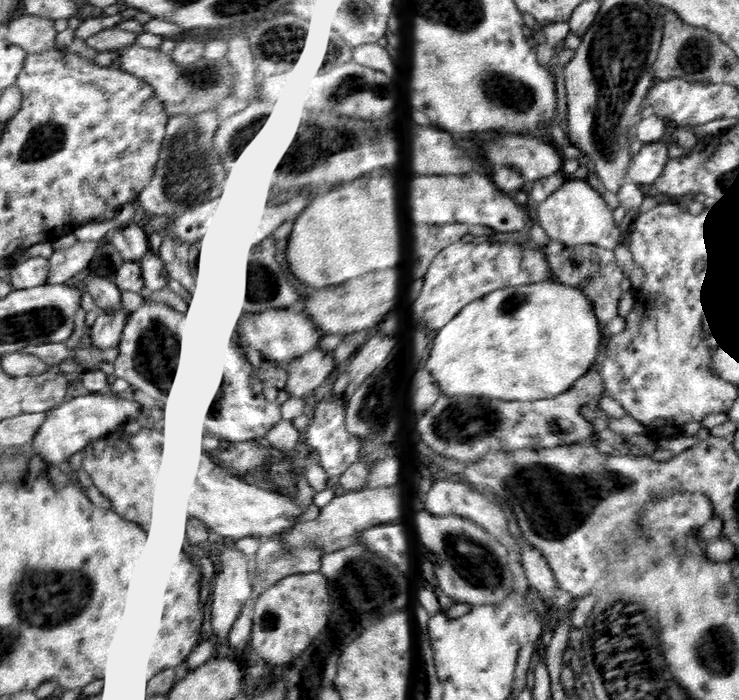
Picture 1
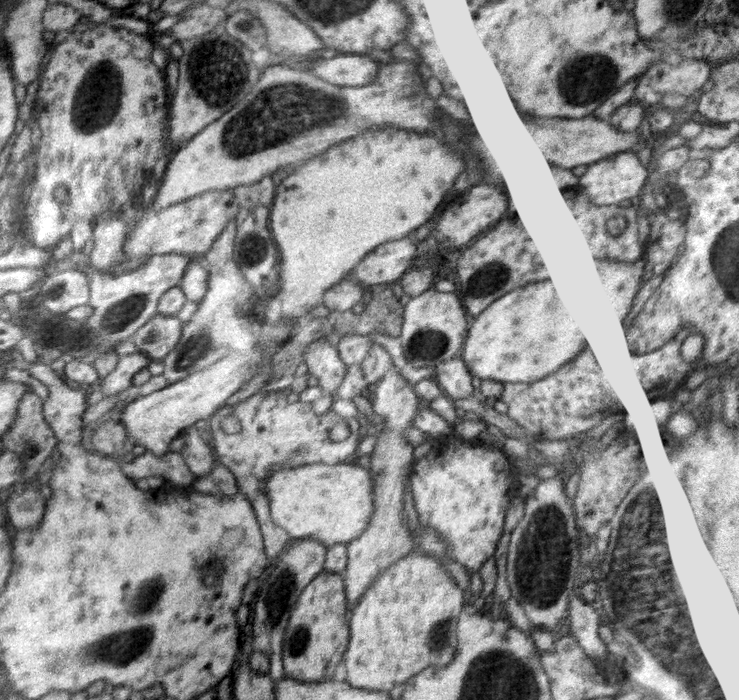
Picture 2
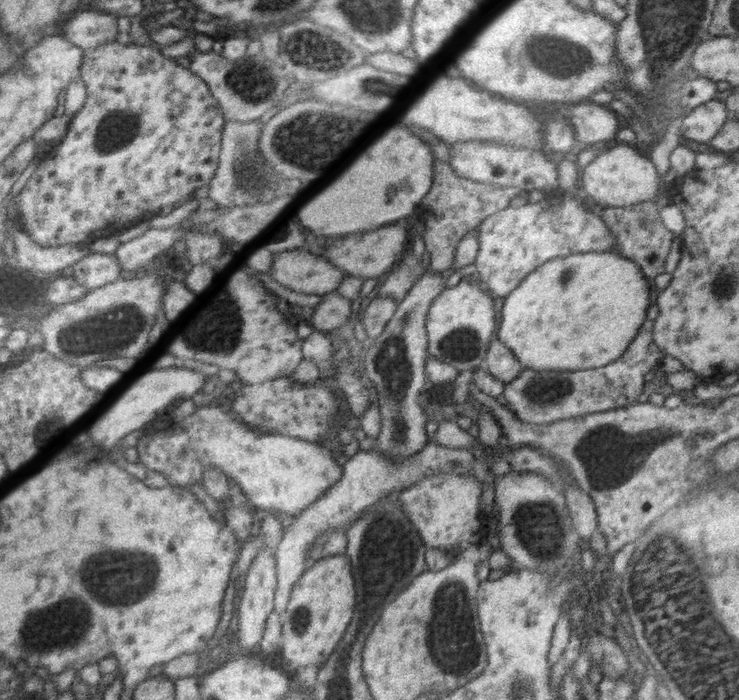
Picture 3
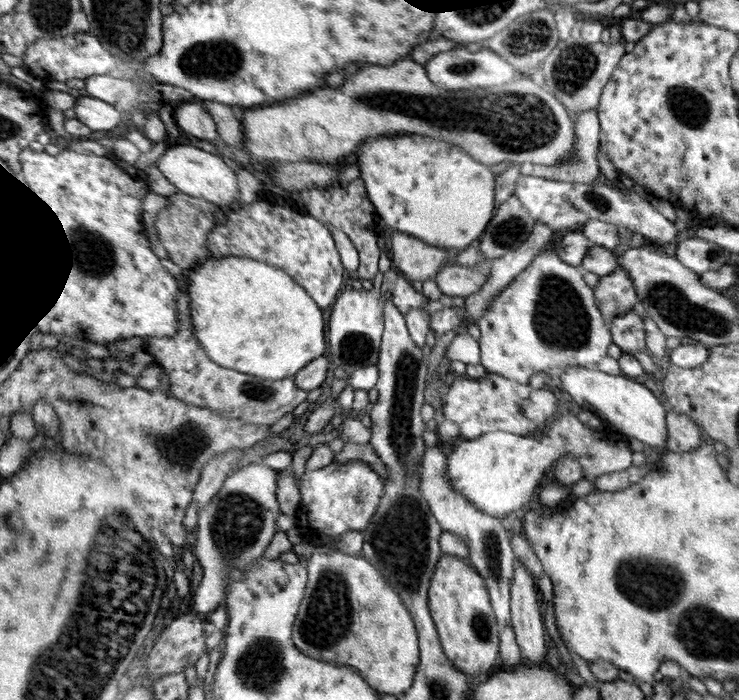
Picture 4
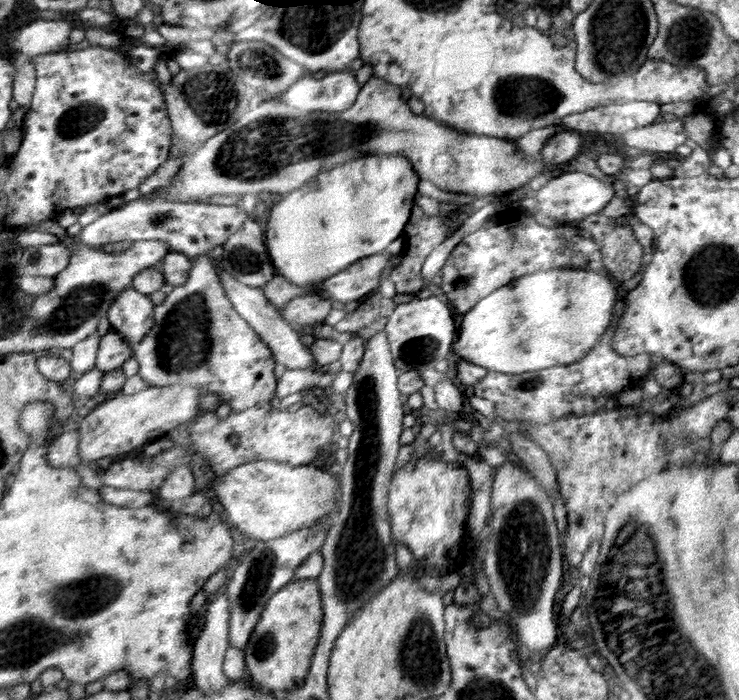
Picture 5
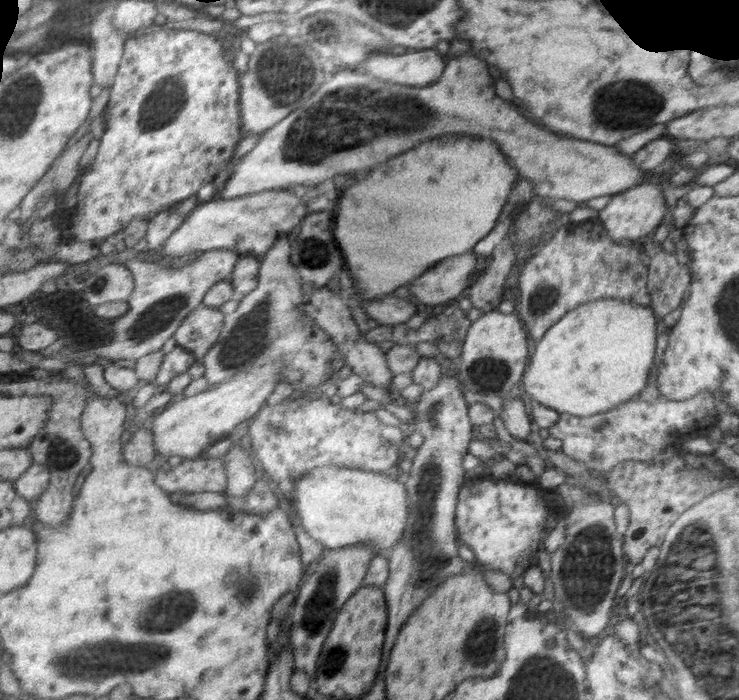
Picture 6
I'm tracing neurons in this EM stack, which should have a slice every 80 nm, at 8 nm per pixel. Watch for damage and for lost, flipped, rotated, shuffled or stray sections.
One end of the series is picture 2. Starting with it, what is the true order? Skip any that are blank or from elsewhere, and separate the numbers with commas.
2, 6, 5, 4, 3, 1

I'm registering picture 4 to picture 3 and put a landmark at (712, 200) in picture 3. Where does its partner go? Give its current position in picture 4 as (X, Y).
(99, 182)

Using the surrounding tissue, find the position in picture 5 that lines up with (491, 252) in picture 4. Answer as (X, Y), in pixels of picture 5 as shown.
(264, 282)

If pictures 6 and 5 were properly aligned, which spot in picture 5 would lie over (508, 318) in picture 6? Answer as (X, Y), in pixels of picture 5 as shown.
(428, 300)

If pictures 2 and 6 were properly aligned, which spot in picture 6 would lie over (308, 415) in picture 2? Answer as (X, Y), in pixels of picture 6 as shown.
(351, 419)

